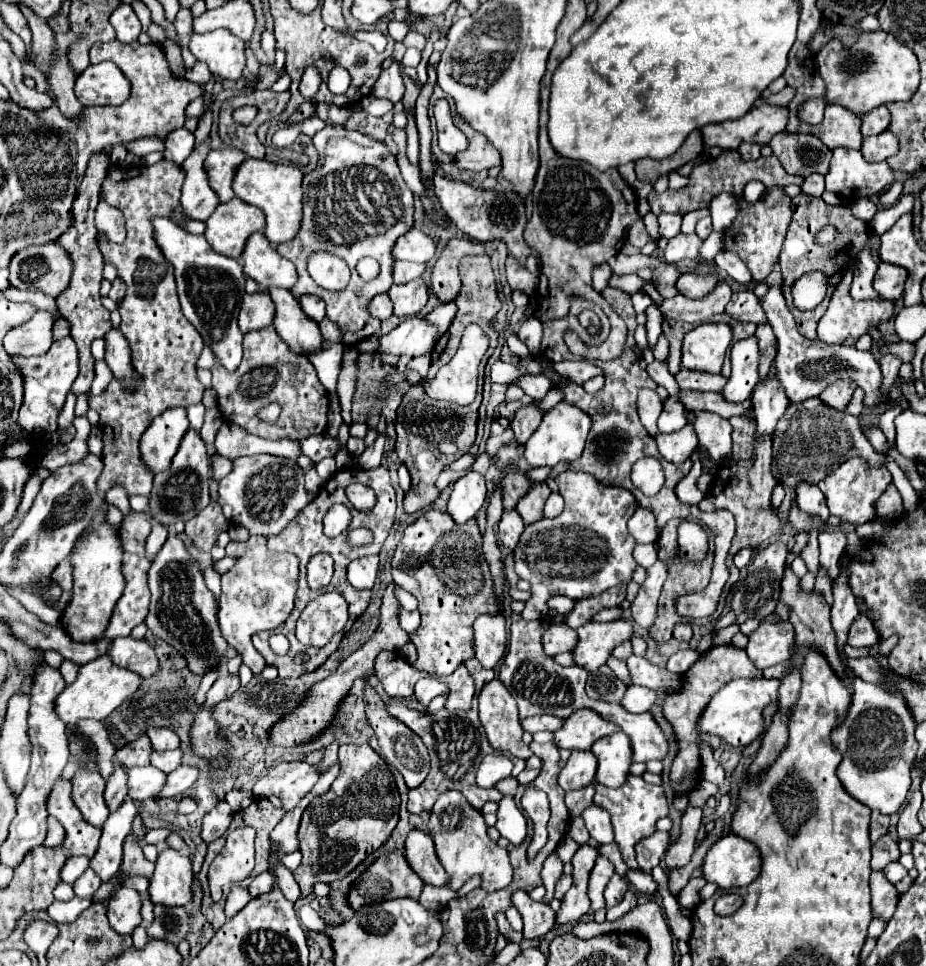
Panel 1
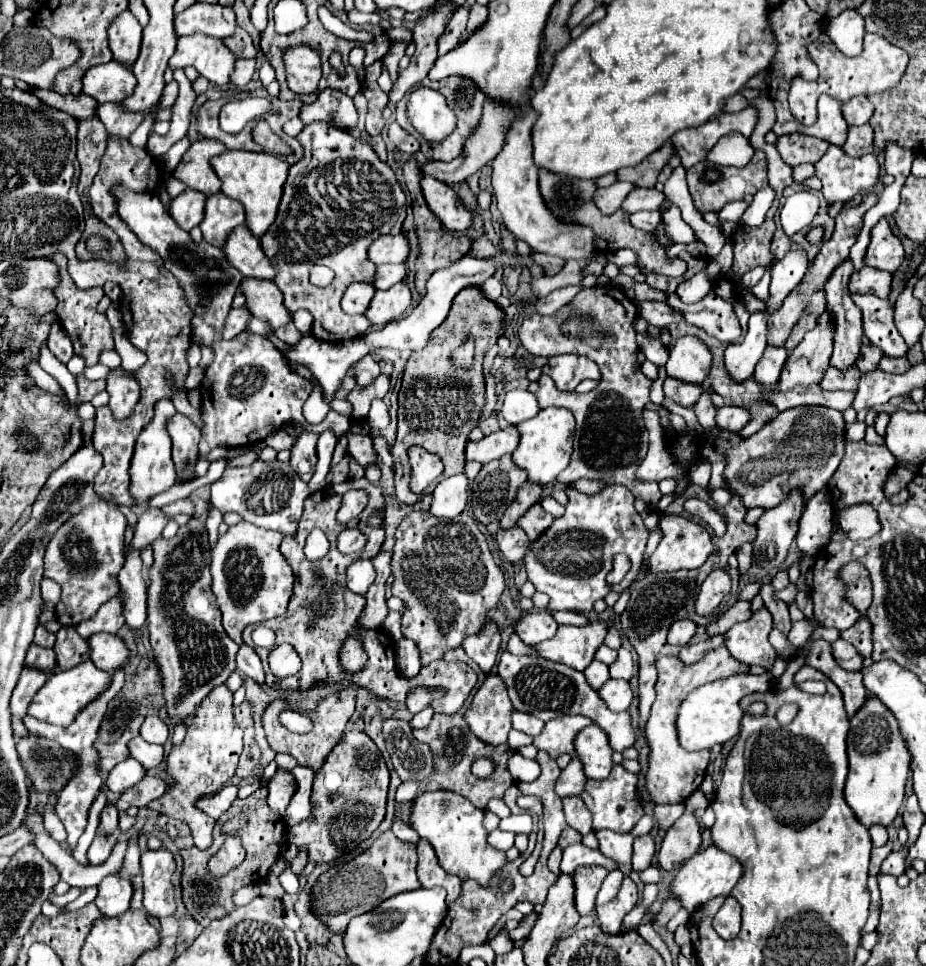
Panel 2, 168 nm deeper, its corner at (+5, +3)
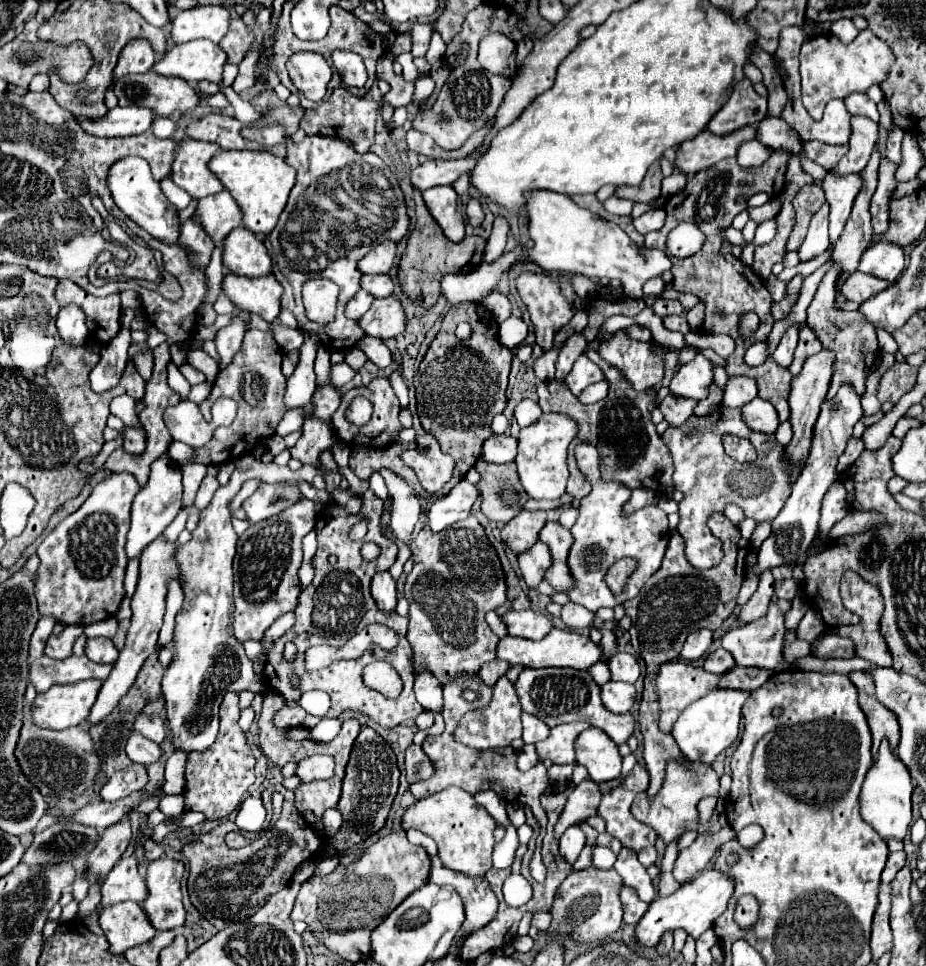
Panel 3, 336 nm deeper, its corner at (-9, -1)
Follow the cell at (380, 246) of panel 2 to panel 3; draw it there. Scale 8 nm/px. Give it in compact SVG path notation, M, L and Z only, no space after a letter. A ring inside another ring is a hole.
M381 242L359 262L359 270L363 270L363 274L387 274L393 266L395 254L397 242Z

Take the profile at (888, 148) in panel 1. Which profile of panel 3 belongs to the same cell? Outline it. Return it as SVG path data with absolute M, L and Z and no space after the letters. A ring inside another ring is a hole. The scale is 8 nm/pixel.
M851 118L851 138L849 138L849 152L845 158L835 166L833 170L839 170L841 174L859 172L867 166L871 152L877 146L879 140L879 126L877 122L871 122L867 118Z

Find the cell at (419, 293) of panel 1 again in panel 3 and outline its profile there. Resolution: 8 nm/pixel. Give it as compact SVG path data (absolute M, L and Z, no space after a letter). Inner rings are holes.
M389 296L375 300L359 324L363 324L367 336L387 340L405 332L405 320L407 316L403 304L395 296Z

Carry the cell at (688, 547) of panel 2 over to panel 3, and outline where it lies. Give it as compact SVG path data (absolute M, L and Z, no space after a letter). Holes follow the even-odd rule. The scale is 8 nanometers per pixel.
M719 406L713 414L705 418L691 416L683 426L667 428L663 432L663 442L671 450L675 462L675 488L685 494L679 502L677 532L681 532L681 538L685 542L687 562L699 570L715 568L723 558L723 548L720 547L719 541L711 541L711 530L707 528L707 518L711 512L723 512L725 502L735 502L743 508L747 518L765 522L773 520L781 512L783 504L791 494L793 482L787 478L791 466L787 466L785 448L777 442L773 434L767 436L749 430L741 420L739 408L731 410ZM727 432L751 440L757 450L757 460L753 464L737 464L725 454L721 446L721 436Z

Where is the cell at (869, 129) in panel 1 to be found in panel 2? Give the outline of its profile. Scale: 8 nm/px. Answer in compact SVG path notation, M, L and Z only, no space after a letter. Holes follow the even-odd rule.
M857 96L841 104L841 112L849 126L861 126L867 124L869 118L873 116L873 104L865 96Z

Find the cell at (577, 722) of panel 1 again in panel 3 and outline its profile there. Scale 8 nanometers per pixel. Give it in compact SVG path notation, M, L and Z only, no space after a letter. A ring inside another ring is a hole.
M571 722L571 724L559 724L551 728L551 734L543 740L537 742L537 754L541 760L549 758L555 764L573 764L575 762L575 738L587 730L591 724L589 722Z

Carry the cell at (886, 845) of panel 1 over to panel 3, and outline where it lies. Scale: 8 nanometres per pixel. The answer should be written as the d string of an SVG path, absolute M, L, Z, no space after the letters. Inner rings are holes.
M891 852L889 854L889 860L885 864L885 870L881 874L881 882L883 884L889 884L903 866L905 866L905 852Z

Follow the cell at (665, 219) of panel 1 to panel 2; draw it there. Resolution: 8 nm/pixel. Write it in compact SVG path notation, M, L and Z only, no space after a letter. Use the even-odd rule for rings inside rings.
M655 210L655 212L635 212L635 214L629 216L629 222L639 230L653 232L657 228L657 224L661 222L661 212L659 210Z

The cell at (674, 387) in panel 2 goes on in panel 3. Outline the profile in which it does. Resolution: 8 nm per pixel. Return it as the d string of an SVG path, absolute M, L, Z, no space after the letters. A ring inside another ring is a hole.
M669 394L667 398L661 400L659 410L663 412L665 420L667 420L671 426L681 426L681 424L693 414L693 408L695 408L695 406L697 406L697 400L677 398L675 394Z

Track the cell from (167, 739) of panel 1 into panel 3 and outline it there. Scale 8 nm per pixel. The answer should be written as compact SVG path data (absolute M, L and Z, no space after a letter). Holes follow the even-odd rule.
M139 714L135 718L135 730L141 732L145 738L149 738L155 744L163 744L167 738L167 730L165 730L165 722L161 716L145 716Z

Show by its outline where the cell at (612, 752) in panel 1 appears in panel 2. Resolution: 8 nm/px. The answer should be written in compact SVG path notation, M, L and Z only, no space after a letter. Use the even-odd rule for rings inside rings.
M589 724L585 726L585 730L577 734L575 752L583 764L583 772L587 778L605 780L609 776L613 768L613 760L611 760L613 750L599 726Z

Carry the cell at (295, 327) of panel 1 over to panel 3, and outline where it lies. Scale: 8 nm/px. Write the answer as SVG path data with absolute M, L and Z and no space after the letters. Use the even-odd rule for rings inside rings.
M227 274L223 278L223 290L235 302L237 310L249 310L267 322L275 322L281 312L283 286L275 276L243 278L237 274Z

